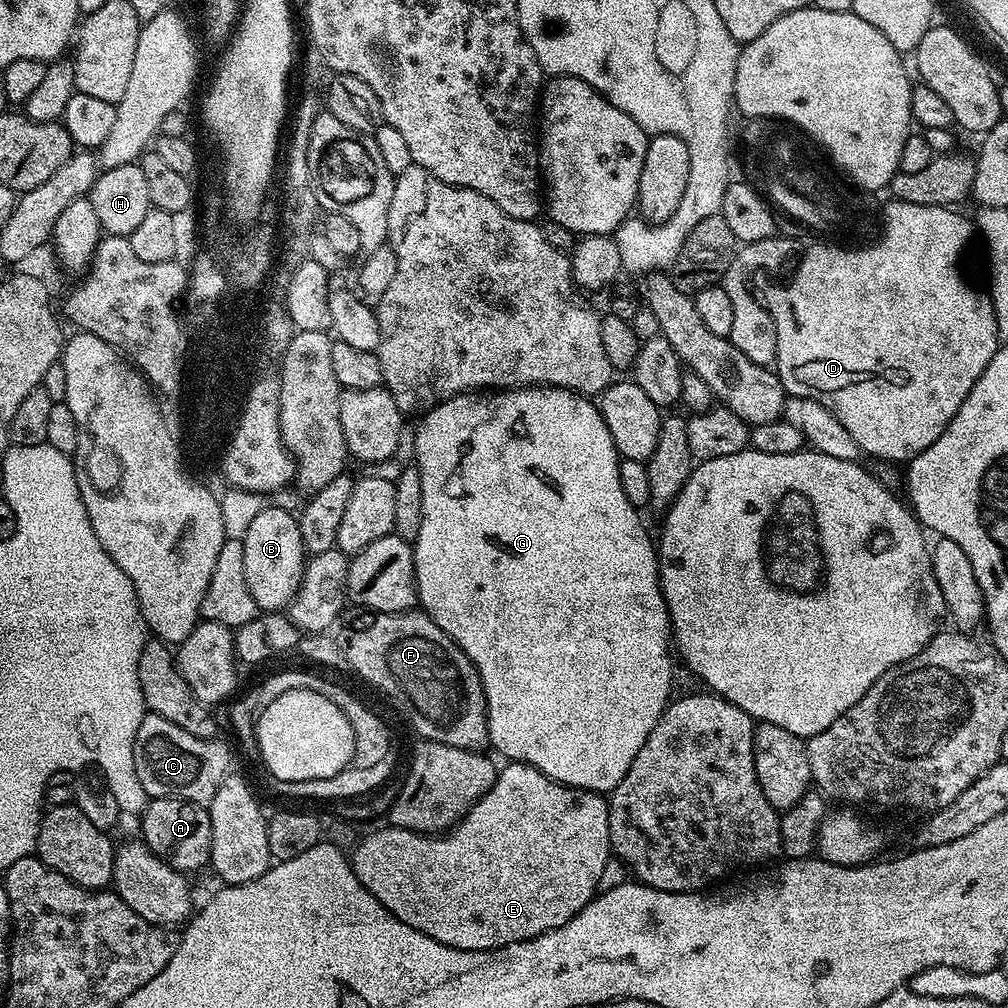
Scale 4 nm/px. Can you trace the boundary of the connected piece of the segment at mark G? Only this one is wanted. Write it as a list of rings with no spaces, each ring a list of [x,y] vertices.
[[[533,386],[530,388],[506,388],[503,390],[473,390],[458,392],[450,399],[435,404],[431,410],[419,417],[420,425],[416,428],[416,460],[414,467],[422,478],[422,526],[418,538],[414,542],[414,570],[416,571],[416,590],[419,607],[433,622],[438,625],[447,636],[455,642],[470,658],[470,662],[478,670],[482,690],[486,694],[486,710],[488,711],[488,744],[496,747],[508,762],[529,764],[542,774],[546,774],[554,782],[565,784],[571,788],[581,788],[587,792],[610,794],[626,778],[626,770],[630,770],[630,762],[642,750],[642,742],[650,738],[650,730],[658,722],[670,703],[672,692],[672,656],[674,660],[674,637],[672,622],[668,618],[668,607],[664,601],[664,594],[660,591],[660,562],[658,548],[648,537],[648,528],[640,521],[641,513],[626,498],[622,490],[622,482],[618,479],[618,466],[622,459],[614,446],[614,438],[610,438],[610,430],[606,430],[606,422],[602,418],[599,407],[589,397],[581,396],[579,392],[571,392],[565,388],[550,388],[547,386]]]

